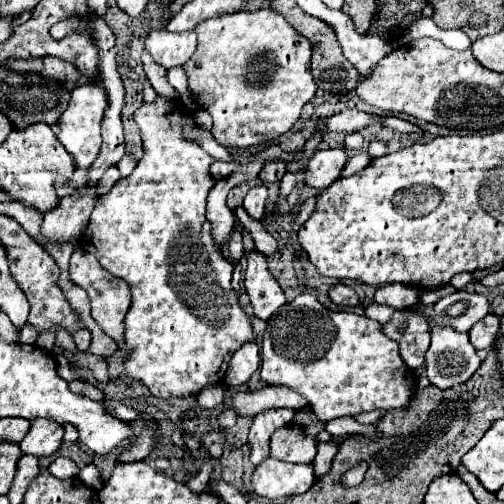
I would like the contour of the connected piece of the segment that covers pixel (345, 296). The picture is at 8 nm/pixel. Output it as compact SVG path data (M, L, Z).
M335 284L329 290L329 300L335 304L341 304L341 306L359 306L359 298L357 298L355 290L345 284Z

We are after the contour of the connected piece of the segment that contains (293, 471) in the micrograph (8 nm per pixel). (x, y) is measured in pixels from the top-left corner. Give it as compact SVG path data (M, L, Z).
M265 458L253 474L255 494L269 500L303 494L313 482L313 464L287 464L275 458Z

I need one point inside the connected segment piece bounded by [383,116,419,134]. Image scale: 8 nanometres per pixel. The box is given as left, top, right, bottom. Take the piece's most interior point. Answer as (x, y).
(399, 124)

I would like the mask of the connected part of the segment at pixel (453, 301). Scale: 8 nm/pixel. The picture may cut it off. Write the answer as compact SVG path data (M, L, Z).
M459 290L441 298L435 304L435 320L453 326L459 332L469 332L475 322L489 314L489 300L477 292Z

